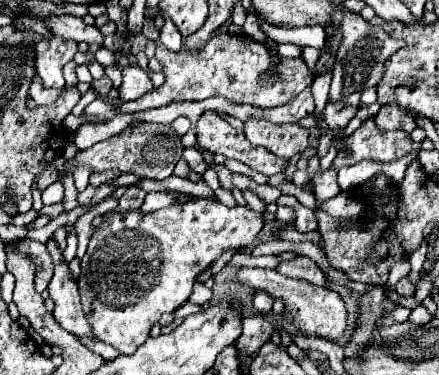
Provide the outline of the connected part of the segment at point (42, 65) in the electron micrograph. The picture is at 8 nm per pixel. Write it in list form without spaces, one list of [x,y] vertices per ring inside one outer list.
[[[48,38],[36,44],[36,74],[42,78],[44,88],[64,88],[62,66],[74,58],[78,44],[74,40]]]

